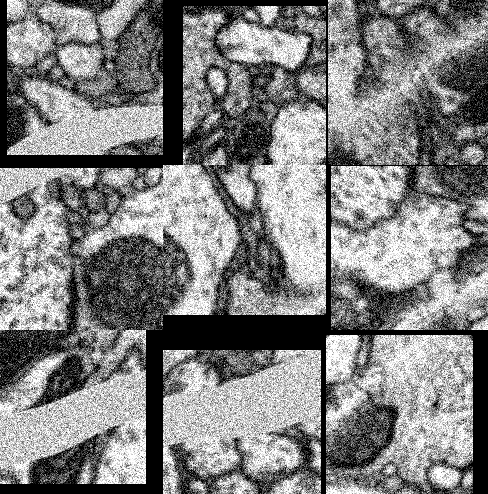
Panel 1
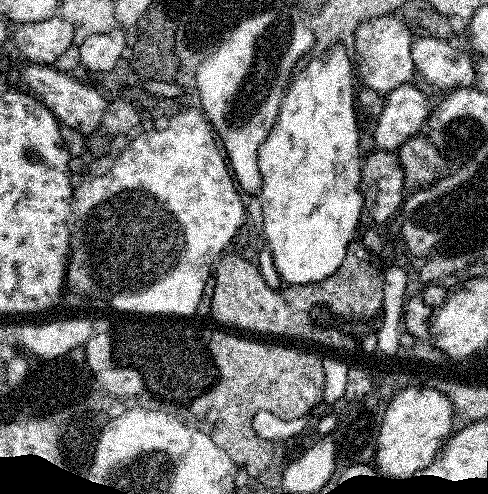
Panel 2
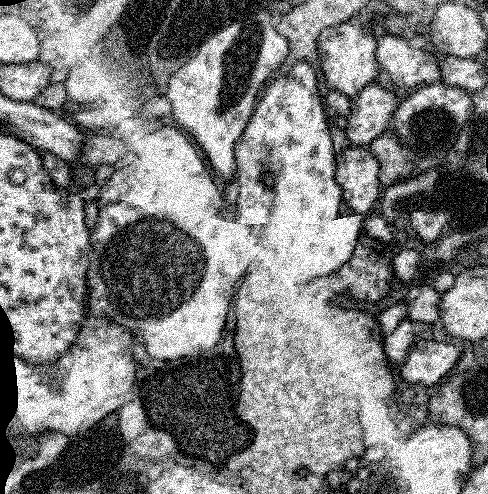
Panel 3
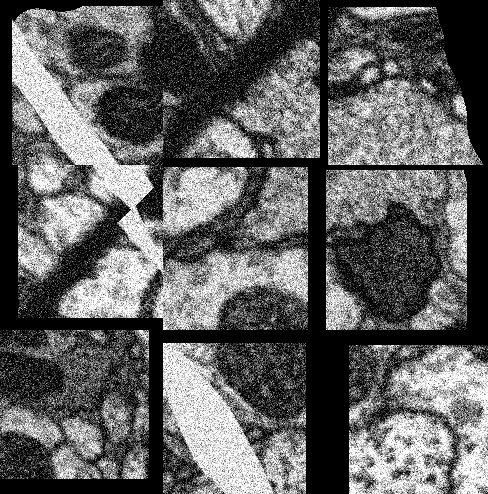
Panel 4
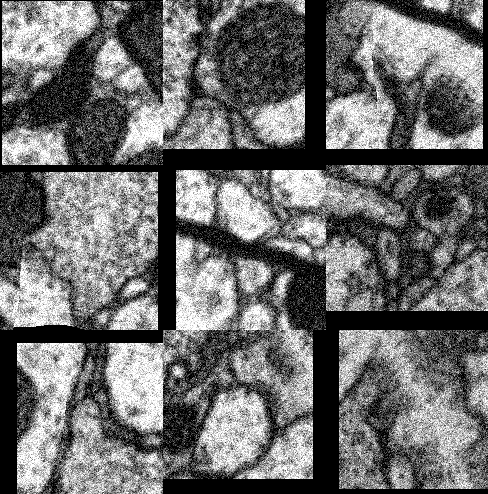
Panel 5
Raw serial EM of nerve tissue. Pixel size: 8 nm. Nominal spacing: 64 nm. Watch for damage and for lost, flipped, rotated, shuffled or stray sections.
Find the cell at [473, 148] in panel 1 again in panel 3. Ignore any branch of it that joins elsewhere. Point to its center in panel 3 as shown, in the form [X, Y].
[444, 281]

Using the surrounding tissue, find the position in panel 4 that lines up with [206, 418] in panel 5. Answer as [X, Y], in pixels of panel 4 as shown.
[415, 16]

